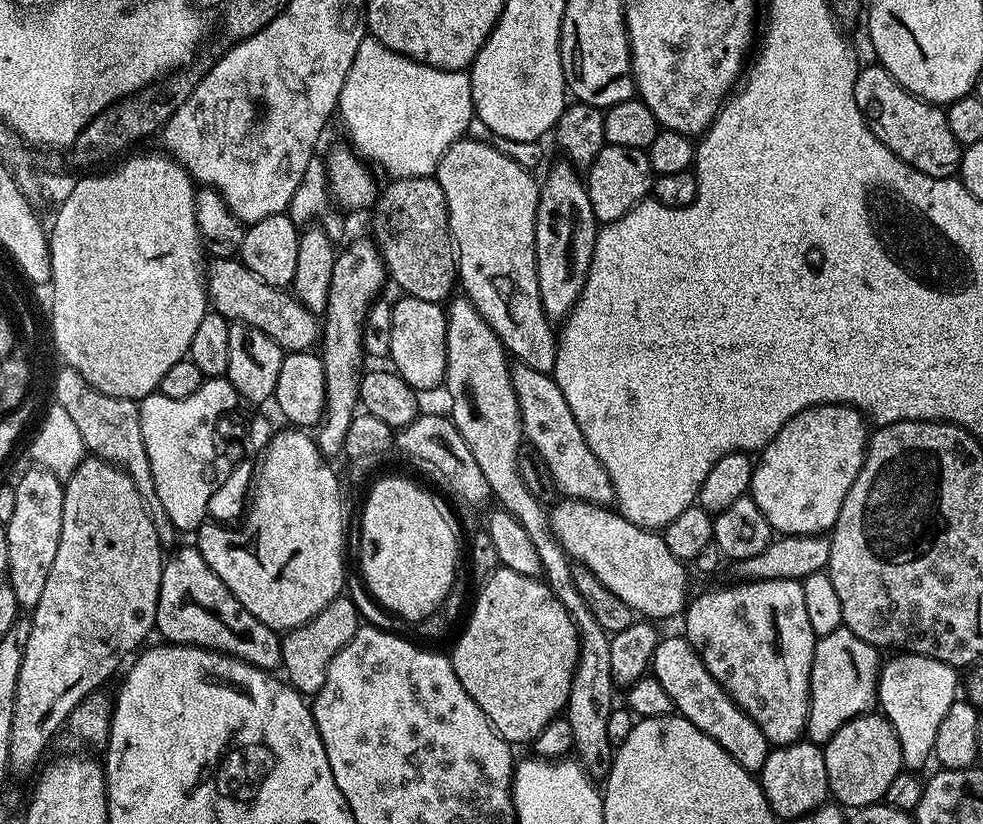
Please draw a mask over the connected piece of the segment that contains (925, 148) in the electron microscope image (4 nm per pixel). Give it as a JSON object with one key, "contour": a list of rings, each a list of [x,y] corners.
{"contour":[[[879,62],[871,63],[857,71],[854,82],[854,102],[858,102],[866,126],[870,126],[878,142],[902,158],[902,162],[914,166],[914,170],[930,174],[930,178],[955,177],[960,170],[962,146],[950,134],[945,109],[906,91]]]}

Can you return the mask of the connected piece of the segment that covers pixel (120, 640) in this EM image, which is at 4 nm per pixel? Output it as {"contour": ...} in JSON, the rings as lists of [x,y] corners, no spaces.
{"contour":[[[99,458],[84,459],[63,485],[62,538],[58,538],[58,555],[54,557],[54,566],[50,566],[46,590],[42,590],[38,606],[31,609],[32,629],[23,642],[22,670],[18,670],[8,743],[8,766],[13,773],[24,772],[39,762],[56,731],[65,727],[74,706],[78,706],[86,694],[104,686],[112,671],[120,663],[123,665],[145,643],[143,640],[153,635],[156,627],[158,590],[166,556],[160,553],[158,530],[144,499],[138,494],[138,486],[124,469]]]}

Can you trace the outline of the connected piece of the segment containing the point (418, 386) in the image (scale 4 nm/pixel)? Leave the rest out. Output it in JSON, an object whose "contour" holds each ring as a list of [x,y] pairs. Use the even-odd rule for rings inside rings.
{"contour":[[[401,295],[399,299],[392,304],[394,327],[390,337],[390,364],[417,393],[425,394],[431,388],[439,389],[444,382],[448,313],[439,304],[422,302],[422,298]]]}

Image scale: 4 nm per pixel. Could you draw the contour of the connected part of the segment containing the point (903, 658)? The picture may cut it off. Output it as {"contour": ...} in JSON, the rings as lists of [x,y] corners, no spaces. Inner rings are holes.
{"contour":[[[896,654],[893,660],[885,659],[876,687],[876,699],[882,705],[883,715],[894,722],[896,733],[901,738],[916,736],[916,760],[924,764],[933,759],[938,738],[938,726],[946,718],[946,710],[958,698],[956,692],[957,669],[934,658]],[[884,704],[884,708],[883,708]]]}

